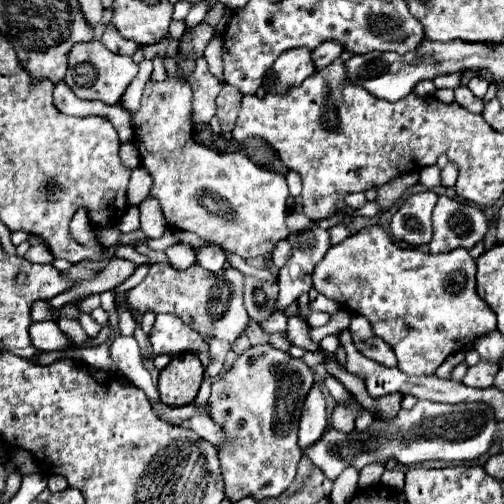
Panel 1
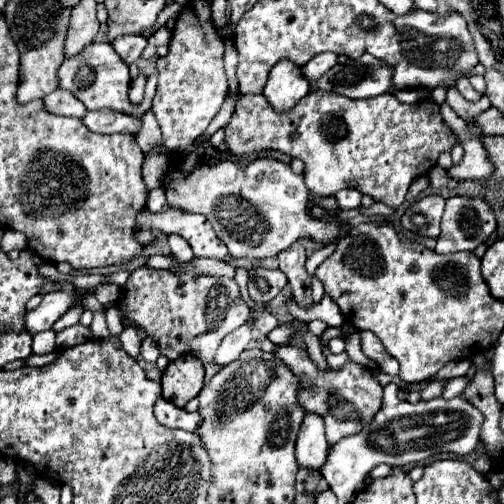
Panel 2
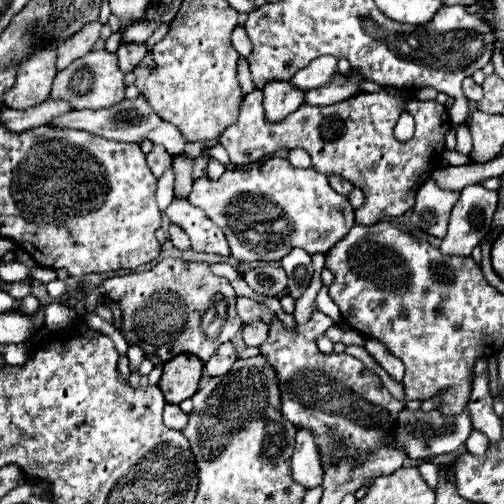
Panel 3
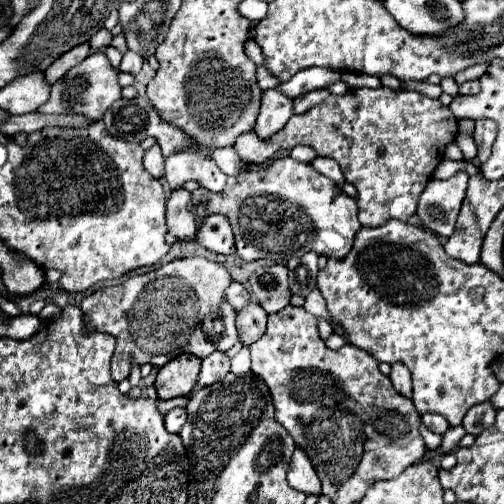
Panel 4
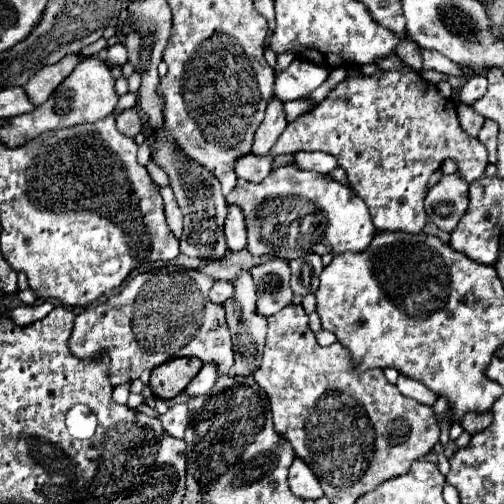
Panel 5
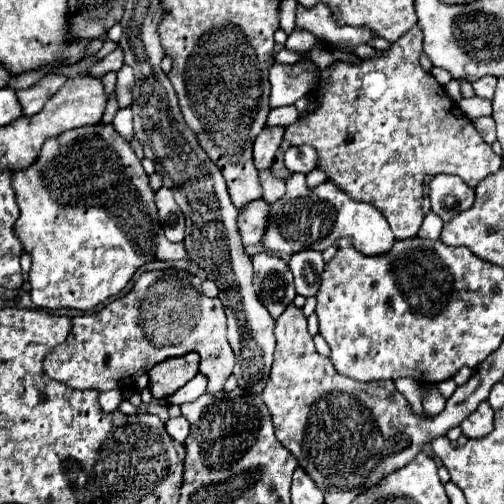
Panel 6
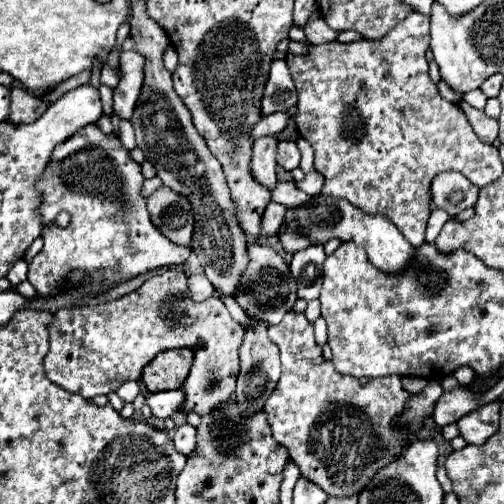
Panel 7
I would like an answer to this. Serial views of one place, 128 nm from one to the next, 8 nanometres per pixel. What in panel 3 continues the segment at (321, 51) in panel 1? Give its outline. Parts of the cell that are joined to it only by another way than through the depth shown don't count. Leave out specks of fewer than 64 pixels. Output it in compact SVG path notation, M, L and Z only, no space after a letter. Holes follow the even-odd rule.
M320 56L320 60L312 60L308 68L302 68L292 76L292 84L300 90L312 90L324 86L336 70L336 58Z

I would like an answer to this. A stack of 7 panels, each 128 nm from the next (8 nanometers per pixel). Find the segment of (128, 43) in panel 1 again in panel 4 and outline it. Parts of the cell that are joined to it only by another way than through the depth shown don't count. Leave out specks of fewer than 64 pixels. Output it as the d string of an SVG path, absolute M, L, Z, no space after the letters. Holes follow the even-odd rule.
M128 50L124 56L122 56L122 62L120 62L120 72L130 72L130 74L138 74L140 68L144 64L144 56L140 56L138 52L132 52Z

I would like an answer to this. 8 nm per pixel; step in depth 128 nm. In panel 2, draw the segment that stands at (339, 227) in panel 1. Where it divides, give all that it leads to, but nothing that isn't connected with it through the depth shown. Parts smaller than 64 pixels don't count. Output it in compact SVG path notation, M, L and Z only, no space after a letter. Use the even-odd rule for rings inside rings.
M336 242L326 244L326 246L322 246L318 252L314 252L314 254L306 260L306 268L308 268L308 272L314 274L314 268L318 268L318 266L320 266L320 264L334 252L334 248L336 248Z

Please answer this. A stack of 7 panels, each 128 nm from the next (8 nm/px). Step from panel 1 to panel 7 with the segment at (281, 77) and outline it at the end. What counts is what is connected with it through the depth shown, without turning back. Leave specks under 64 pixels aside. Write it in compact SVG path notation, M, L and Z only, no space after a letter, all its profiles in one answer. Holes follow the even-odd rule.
M266 136L266 138L256 138L254 148L252 148L252 174L260 184L274 188L276 184L276 136Z

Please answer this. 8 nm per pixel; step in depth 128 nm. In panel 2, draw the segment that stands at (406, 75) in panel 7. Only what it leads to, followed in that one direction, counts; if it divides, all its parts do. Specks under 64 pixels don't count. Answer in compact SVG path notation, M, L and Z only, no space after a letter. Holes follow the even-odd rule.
M310 90L296 108L288 110L288 116L278 114L262 94L246 94L238 100L234 114L226 126L228 150L236 156L246 156L260 150L278 150L304 162L304 182L310 192L320 196L334 196L336 190L356 188L362 194L372 196L376 202L384 202L398 208L404 202L406 190L414 178L426 176L442 152L452 152L456 144L462 144L460 136L444 122L440 106L432 100L420 100L414 104L402 104L396 96L374 96L366 100L352 100L340 94L326 94Z

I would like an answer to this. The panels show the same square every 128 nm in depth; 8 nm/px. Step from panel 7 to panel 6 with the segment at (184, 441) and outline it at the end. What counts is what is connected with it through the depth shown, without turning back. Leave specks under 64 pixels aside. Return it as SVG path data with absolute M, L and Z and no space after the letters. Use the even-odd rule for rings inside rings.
M178 416L178 418L170 418L170 420L166 422L166 430L168 430L168 434L170 434L176 442L184 442L186 436L188 436L190 424L186 422L184 416Z

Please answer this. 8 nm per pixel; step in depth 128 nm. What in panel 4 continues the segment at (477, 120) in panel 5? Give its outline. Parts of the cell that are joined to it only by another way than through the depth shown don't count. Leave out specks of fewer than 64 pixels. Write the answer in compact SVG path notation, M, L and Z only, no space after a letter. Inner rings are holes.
M458 136L456 142L458 142L460 150L464 152L464 158L466 160L472 160L476 156L476 142L474 142L472 136ZM458 172L448 180L432 178L418 202L418 218L422 226L438 236L450 236L456 224L456 216L460 212L460 204L464 200L468 174Z

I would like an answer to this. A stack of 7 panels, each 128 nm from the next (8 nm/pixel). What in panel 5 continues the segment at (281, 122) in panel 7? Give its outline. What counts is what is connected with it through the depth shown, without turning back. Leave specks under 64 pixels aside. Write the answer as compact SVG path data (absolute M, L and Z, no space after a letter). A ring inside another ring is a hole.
M300 98L300 100L292 100L292 102L284 104L284 112L286 112L286 120L288 120L288 122L296 120L296 118L298 118L300 114L308 112L308 110L310 110L312 106L314 106L314 102L312 102L312 100L308 100L308 98Z

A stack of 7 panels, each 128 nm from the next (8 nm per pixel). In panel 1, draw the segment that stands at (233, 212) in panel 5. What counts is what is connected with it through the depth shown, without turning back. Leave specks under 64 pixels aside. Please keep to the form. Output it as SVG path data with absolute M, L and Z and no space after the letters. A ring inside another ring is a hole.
M130 206L116 226L120 228L120 232L132 232L132 230L138 230L138 224L140 224L138 206ZM206 244L206 246L198 248L196 258L198 258L198 264L202 268L206 268L208 272L220 272L224 268L224 262L226 262L218 244Z

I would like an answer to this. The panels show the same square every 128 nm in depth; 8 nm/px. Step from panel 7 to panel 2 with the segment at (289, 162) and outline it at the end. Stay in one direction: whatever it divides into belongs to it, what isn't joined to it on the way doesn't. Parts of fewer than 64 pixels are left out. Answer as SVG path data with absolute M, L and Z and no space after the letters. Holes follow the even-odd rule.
M344 188L340 192L336 192L336 200L338 200L338 206L342 210L350 210L350 208L360 208L360 200L362 200L362 194L354 188Z

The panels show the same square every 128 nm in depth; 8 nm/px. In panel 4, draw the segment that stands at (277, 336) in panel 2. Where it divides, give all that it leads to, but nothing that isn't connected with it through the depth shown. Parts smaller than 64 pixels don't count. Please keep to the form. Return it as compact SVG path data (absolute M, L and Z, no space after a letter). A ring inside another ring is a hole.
M250 302L246 308L238 310L236 326L238 326L238 334L240 334L240 340L244 346L250 346L266 332L266 318L268 318L268 314L254 302Z

